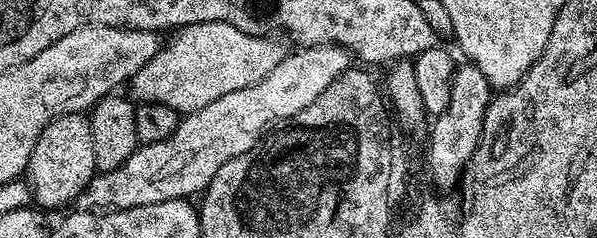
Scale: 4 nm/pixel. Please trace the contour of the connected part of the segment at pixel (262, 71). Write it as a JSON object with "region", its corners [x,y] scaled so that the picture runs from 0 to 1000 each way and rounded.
{"region":[[[382,92],[317,101],[286,151],[285,185],[273,181],[265,223],[224,303],[214,374],[226,424],[288,445],[300,479],[327,471],[348,429],[362,429],[362,412],[375,412],[375,395],[389,395],[389,378],[409,378],[409,361],[436,345],[482,231],[482,202],[457,147],[409,143]]]}

